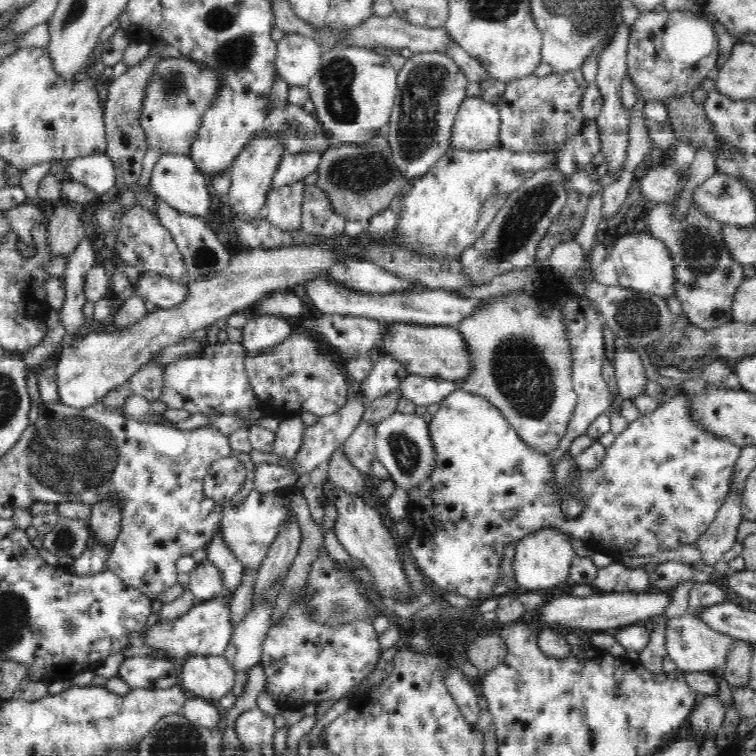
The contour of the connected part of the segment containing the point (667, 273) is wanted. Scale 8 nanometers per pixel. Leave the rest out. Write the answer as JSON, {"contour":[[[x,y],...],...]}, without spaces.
{"contour":[[[628,232],[615,239],[608,248],[608,256],[612,257],[619,284],[624,288],[658,295],[664,300],[670,294],[676,296],[676,264],[670,249],[661,240],[646,232]]]}

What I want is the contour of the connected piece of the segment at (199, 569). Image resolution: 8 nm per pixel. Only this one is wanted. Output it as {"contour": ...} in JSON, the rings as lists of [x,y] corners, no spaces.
{"contour":[[[209,559],[200,562],[189,572],[189,586],[192,594],[201,602],[224,593],[224,577]]]}

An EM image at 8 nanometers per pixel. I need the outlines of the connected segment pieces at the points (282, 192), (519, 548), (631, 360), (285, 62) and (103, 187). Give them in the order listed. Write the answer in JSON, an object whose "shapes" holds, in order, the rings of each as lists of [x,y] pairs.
{"shapes":[[[[302,181],[293,182],[267,192],[260,218],[268,220],[283,234],[302,230],[302,201],[306,186]]],[[[544,527],[531,532],[516,543],[516,555],[514,557],[514,570],[516,570],[516,582],[526,590],[542,590],[560,586],[569,577],[572,568],[572,559],[575,557],[574,548],[569,542],[569,536],[561,534],[552,527]]],[[[616,337],[614,350],[614,368],[619,398],[633,402],[638,394],[645,394],[646,373],[642,367],[640,354],[626,347],[624,339]]],[[[285,33],[276,44],[276,72],[290,86],[306,86],[318,72],[322,51],[317,41],[298,33]]],[[[108,153],[84,155],[69,160],[66,176],[80,181],[101,197],[113,193],[116,182],[116,165]]]]}

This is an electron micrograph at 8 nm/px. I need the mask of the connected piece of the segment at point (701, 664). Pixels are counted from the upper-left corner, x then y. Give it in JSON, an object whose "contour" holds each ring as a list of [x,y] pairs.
{"contour":[[[696,615],[677,616],[666,623],[665,628],[665,649],[670,660],[676,663],[681,672],[708,673],[718,666],[724,667],[728,658],[729,649],[734,642],[740,640],[736,637],[720,633],[704,621],[700,621]]]}

